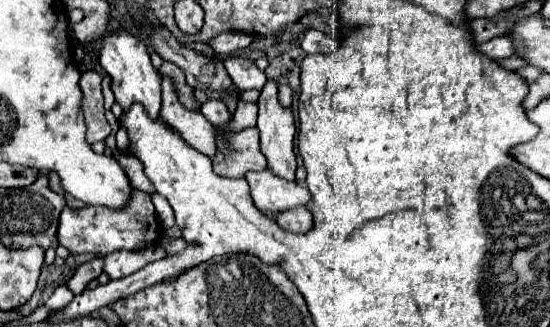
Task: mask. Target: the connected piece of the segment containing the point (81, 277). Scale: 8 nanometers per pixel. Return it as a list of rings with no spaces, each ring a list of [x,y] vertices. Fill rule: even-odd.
[[[92,259],[84,265],[80,265],[74,273],[74,277],[68,281],[68,289],[74,293],[74,295],[80,295],[90,281],[98,279],[98,275],[102,273],[102,259]]]

